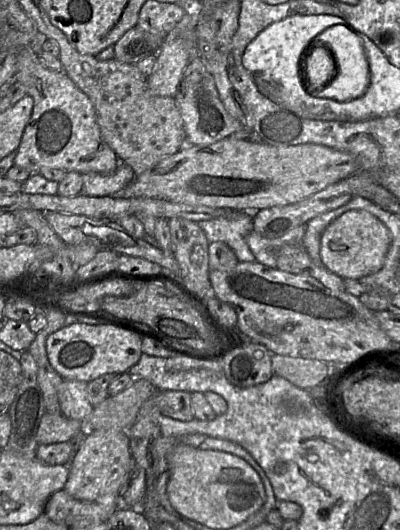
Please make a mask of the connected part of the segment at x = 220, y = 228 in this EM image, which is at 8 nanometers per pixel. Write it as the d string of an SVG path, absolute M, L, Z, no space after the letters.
M236 212L229 217L220 217L197 223L209 243L223 242L236 254L239 262L255 262L247 237L252 231L252 214Z

